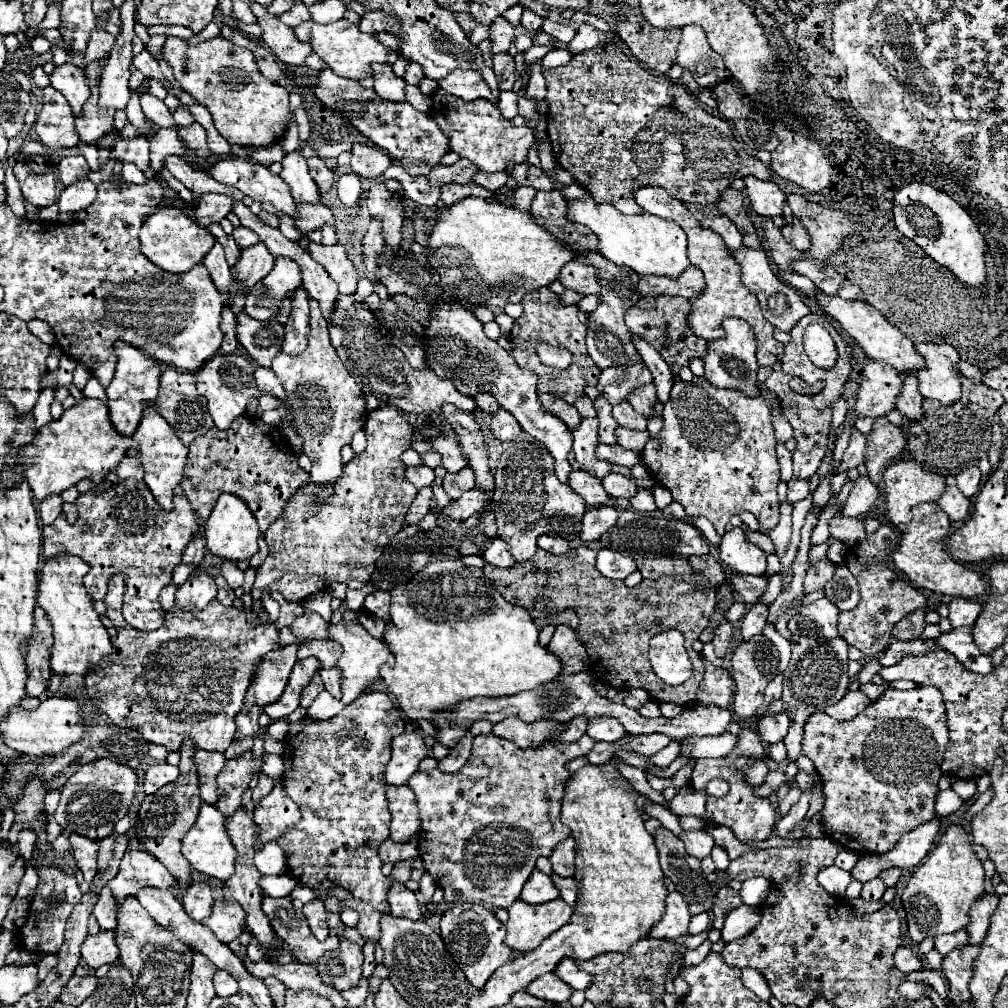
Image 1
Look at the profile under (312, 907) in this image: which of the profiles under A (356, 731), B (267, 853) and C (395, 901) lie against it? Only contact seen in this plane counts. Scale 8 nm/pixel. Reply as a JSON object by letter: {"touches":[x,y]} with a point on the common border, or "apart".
{"A":{"touches":[323,905]},"B":"apart","C":"apart"}

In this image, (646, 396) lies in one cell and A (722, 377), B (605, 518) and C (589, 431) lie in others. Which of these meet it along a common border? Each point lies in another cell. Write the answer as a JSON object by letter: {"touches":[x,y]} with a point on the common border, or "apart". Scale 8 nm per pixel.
{"A":"apart","B":"apart","C":"apart"}

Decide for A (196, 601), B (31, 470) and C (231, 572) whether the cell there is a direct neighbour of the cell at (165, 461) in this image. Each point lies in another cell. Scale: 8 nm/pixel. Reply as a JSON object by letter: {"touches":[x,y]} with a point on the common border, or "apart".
{"A":"apart","B":{"touches":[134,446]},"C":"apart"}

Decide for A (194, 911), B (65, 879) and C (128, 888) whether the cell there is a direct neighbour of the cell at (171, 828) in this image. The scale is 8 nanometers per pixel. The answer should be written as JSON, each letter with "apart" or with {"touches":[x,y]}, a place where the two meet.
{"A":{"touches":[186,891]},"B":"apart","C":{"touches":[163,864]}}

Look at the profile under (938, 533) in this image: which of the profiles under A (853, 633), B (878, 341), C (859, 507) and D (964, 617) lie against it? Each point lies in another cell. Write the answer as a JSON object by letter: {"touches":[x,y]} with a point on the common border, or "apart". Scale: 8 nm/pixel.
{"A":{"touches":[896,568]},"B":"apart","C":"apart","D":{"touches":[963,597]}}

